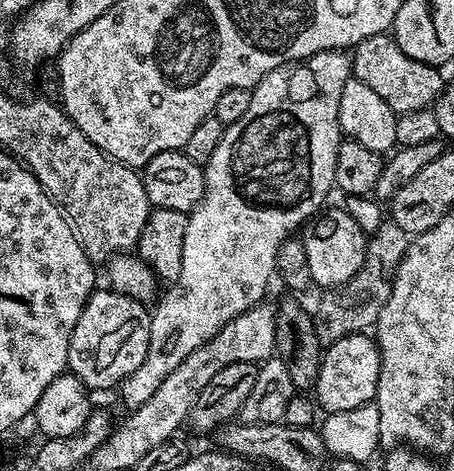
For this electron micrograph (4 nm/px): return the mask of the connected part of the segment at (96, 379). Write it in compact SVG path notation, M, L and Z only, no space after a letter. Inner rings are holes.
M111 289L93 290L91 297L78 317L78 325L70 333L67 370L77 375L84 386L93 392L115 388L124 382L142 361L146 361L146 349L150 345L149 308L141 300L131 299Z

